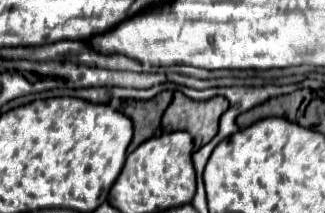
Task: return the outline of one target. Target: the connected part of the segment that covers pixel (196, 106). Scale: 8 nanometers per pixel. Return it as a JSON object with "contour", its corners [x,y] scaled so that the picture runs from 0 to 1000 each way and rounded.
{"contour":[[[560,432],[535,441],[529,488],[498,545],[498,620],[566,610],[597,648],[597,685],[640,676],[671,620],[671,563],[702,516],[702,469],[658,451],[628,479],[572,460]]]}

